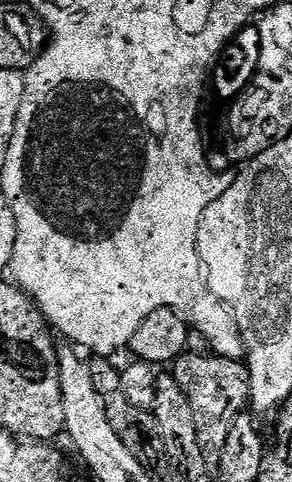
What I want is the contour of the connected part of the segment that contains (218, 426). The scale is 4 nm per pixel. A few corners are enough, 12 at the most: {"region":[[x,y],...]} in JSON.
{"region":[[182,353],[171,372],[203,453],[221,453],[249,405],[249,366]]}

